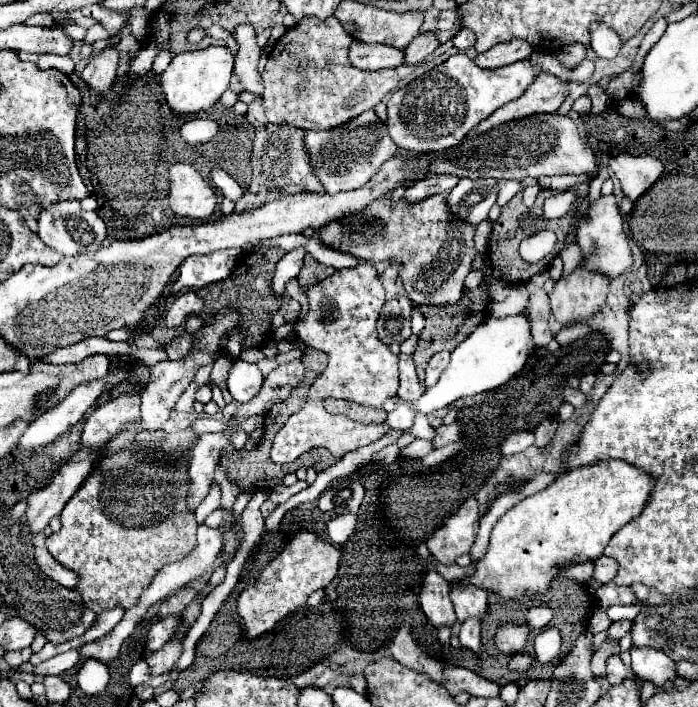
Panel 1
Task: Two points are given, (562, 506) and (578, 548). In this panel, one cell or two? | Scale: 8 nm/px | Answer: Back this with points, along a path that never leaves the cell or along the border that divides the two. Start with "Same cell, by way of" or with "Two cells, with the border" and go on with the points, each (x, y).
Same cell, by way of (575, 527)

